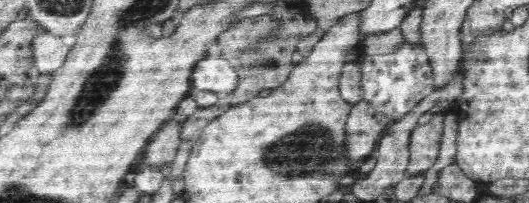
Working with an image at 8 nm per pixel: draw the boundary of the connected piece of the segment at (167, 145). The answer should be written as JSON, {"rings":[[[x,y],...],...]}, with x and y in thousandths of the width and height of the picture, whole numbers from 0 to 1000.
{"rings":[[[314,601],[284,690],[284,709],[276,719],[276,759],[272,759],[272,808],[276,818],[310,818],[321,808],[336,749],[340,719],[340,611],[325,611]]]}

